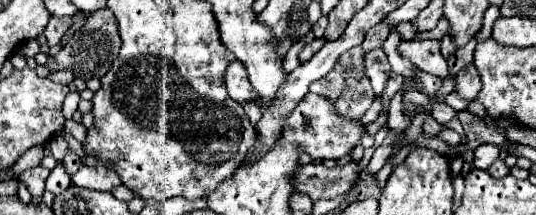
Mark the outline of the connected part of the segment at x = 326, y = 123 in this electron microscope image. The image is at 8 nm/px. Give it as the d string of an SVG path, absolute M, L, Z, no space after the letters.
M309 92L290 113L285 122L278 139L284 137L286 145L298 145L312 159L340 159L340 157L348 155L352 151L352 147L356 147L364 135L362 123L342 119L340 115L334 113L332 105L324 97Z

